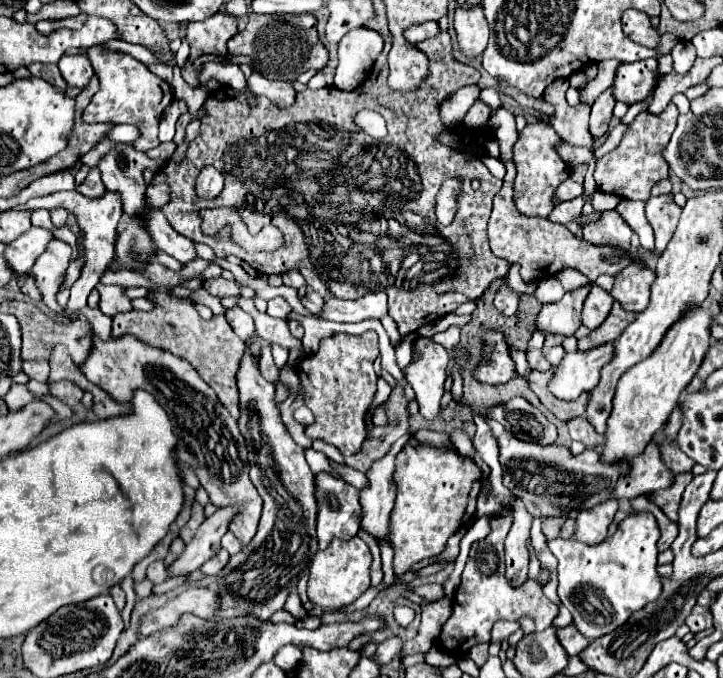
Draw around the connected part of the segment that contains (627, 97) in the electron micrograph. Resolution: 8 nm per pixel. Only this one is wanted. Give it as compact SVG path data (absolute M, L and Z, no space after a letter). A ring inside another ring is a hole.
M648 58L636 64L620 64L614 76L614 98L624 104L636 104L652 94L658 78L658 62Z

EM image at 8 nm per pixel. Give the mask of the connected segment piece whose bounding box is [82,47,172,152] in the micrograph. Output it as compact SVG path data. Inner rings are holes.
M91 47L87 55L100 78L100 90L92 96L83 112L82 119L88 124L132 124L140 130L140 138L133 143L136 150L147 152L160 144L158 122L164 108L172 102L172 88L152 74L142 62L124 52L112 52L103 47ZM128 98L128 100L126 100Z

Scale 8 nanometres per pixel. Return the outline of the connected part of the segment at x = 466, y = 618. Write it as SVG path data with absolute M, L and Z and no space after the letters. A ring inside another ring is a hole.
M512 514L504 516L494 516L492 518L492 532L472 544L464 574L462 574L462 584L458 586L452 606L454 612L450 620L442 626L442 632L438 636L438 646L454 656L464 656L468 654L468 648L472 642L488 642L490 640L490 630L496 620L518 620L520 616L530 616L536 622L536 630L546 630L552 626L554 618L558 616L558 606L552 604L542 588L528 580L520 588L512 588L508 580L504 580L504 536L508 534L512 526Z

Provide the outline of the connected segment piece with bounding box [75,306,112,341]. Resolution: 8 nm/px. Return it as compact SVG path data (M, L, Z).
M86 306L82 310L77 311L75 314L77 316L85 316L88 321L90 321L94 333L102 340L108 341L111 338L112 318L103 314L99 308L90 308Z

